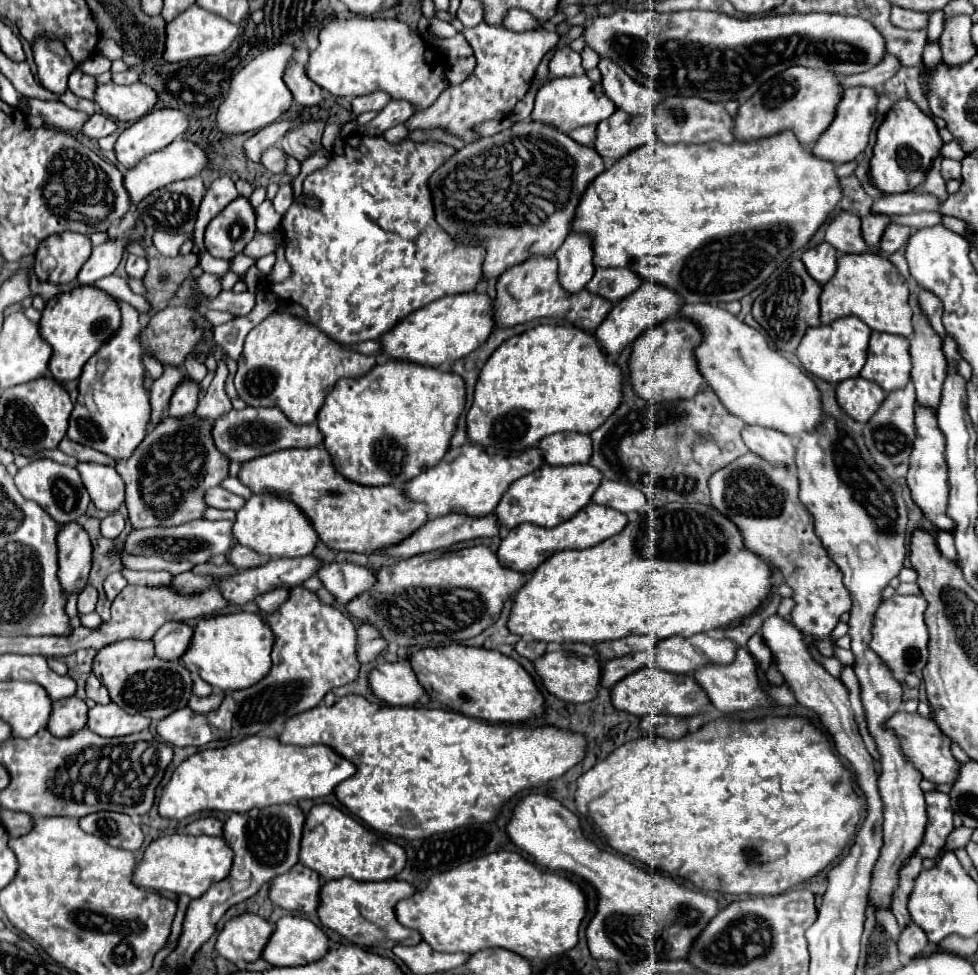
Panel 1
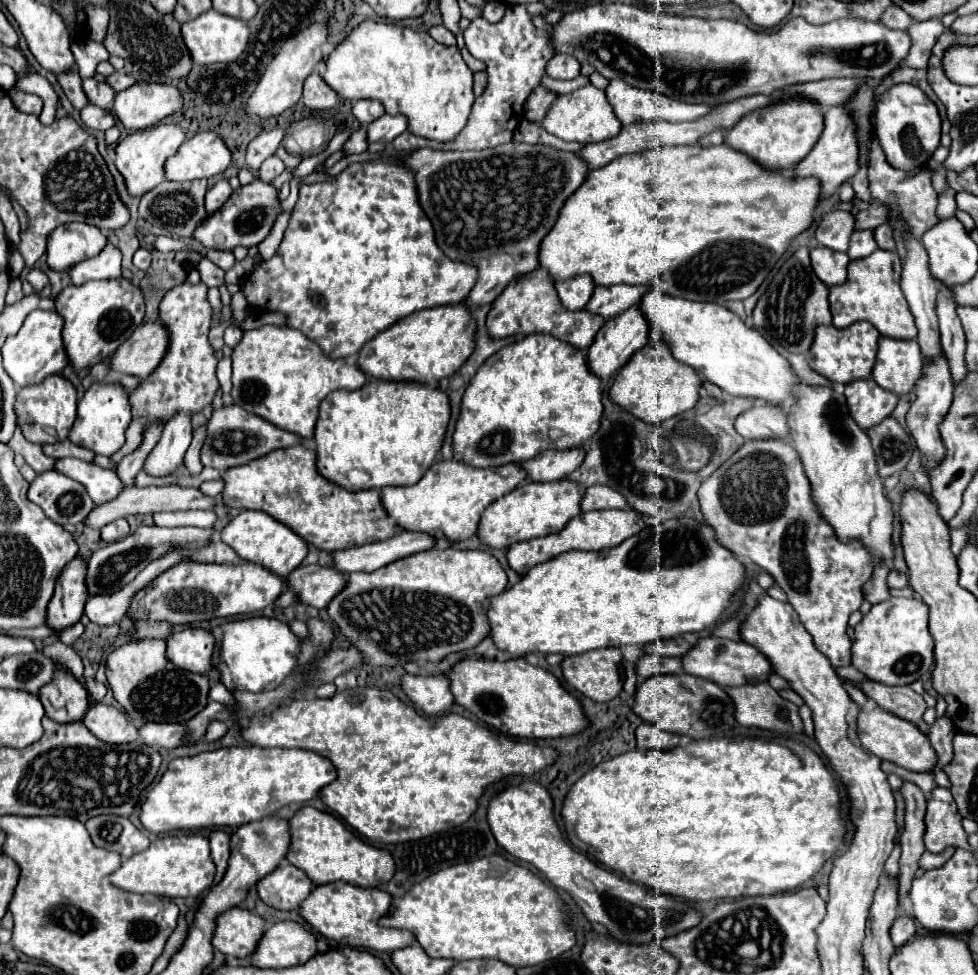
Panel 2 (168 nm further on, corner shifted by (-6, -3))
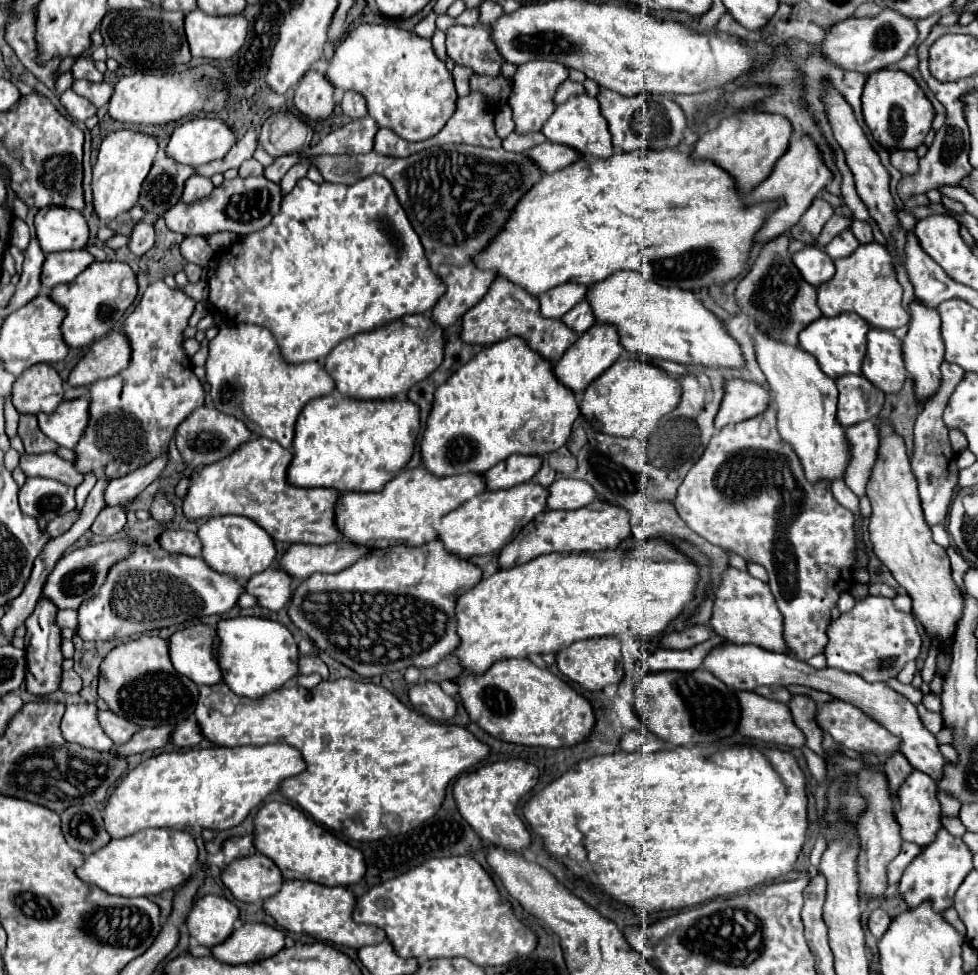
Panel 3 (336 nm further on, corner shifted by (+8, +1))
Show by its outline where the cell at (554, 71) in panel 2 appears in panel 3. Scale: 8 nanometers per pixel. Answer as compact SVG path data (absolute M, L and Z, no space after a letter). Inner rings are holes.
M528 61L518 67L514 75L514 85L510 93L510 107L514 111L514 123L516 123L516 133L530 133L530 131L540 131L546 119L554 111L552 95L554 89L568 77L568 69L564 65L558 65L556 61Z

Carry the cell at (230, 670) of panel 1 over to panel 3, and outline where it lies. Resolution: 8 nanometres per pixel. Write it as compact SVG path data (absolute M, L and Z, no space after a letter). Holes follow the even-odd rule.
M260 617L222 619L216 625L218 665L224 683L242 697L262 697L286 685L298 675L298 645L292 633L278 621Z

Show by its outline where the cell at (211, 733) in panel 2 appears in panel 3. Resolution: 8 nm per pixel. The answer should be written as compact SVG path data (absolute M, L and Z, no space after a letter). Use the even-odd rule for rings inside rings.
M196 719L182 721L172 733L172 745L176 747L196 747L200 741L202 741L202 733Z

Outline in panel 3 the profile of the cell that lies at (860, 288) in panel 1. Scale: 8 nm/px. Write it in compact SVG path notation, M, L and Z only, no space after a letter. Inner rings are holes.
M874 243L860 245L852 255L836 259L836 275L818 287L818 307L822 315L836 317L844 311L858 313L876 329L894 331L908 323L908 313L902 309L902 287L896 281L892 257L886 247Z

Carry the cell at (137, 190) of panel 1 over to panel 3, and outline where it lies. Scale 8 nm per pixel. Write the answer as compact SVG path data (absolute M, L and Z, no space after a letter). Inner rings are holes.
M198 117L174 129L164 153L166 157L196 169L222 159L234 143L234 133L220 119Z

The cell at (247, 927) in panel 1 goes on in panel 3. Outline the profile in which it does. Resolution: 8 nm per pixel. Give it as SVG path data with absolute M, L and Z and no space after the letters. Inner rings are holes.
M206 895L196 901L186 919L186 925L190 929L190 935L200 945L212 949L232 935L238 919L238 909L228 899Z

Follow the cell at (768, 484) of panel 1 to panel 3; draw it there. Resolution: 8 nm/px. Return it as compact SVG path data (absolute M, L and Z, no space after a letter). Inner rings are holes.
M772 407L758 417L720 429L710 439L700 461L692 465L684 483L678 487L674 505L678 515L694 533L712 545L744 557L746 561L760 563L768 571L768 585L784 615L784 639L800 661L808 661L814 655L824 653L828 643L826 629L832 621L830 613L840 595L854 583L854 515L834 499L828 481L820 481L816 485L806 481L800 459L776 431L776 413Z

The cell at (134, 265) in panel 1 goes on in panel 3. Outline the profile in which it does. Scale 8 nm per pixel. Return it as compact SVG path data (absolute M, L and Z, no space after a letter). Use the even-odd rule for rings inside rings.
M138 223L138 225L134 227L132 239L130 239L130 243L128 243L128 249L130 249L136 257L142 257L152 245L154 245L154 227L148 225L148 223Z

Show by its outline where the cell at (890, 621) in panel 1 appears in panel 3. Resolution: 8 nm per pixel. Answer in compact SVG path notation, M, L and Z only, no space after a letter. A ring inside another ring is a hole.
M868 595L858 601L852 611L834 619L828 627L828 639L830 641L824 651L828 667L856 673L870 683L894 679L906 663L918 657L922 643L914 617L910 613L898 613L892 599L882 595Z

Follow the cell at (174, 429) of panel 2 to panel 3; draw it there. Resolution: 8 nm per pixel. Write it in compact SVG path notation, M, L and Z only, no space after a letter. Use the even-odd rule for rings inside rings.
M168 453L156 457L150 465L144 465L144 469L136 469L136 473L112 479L106 489L106 507L120 505L140 495L152 481L156 481L162 475L166 463L168 463Z

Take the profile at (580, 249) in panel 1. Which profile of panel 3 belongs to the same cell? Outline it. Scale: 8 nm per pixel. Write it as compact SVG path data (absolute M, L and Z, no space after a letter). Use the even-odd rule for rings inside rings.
M562 283L558 287L552 287L538 297L540 313L550 319L562 319L562 315L566 315L578 301L586 297L586 291L588 287L578 283Z

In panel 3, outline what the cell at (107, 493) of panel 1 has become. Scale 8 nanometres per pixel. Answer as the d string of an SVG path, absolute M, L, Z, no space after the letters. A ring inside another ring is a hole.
M56 453L24 455L20 459L20 467L26 473L26 477L50 477L72 487L78 487L84 481L78 469L74 469L74 463L58 457Z

